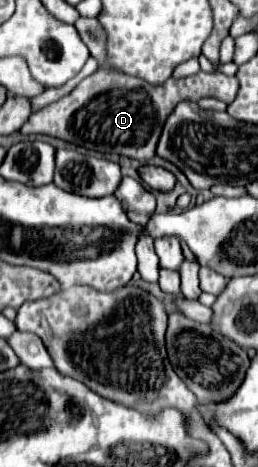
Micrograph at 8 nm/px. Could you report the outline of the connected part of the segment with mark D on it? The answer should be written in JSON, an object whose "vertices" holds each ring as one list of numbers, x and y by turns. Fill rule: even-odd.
{"vertices":[[97,69,91,77,83,79,69,95,35,111,29,117,29,121,21,127,21,133,43,133,75,143,85,149,127,155,145,163,155,155,155,147,163,131,163,125,177,107,177,103,215,97,229,105,237,95,237,89,237,79,227,77,223,73,201,71,183,79,171,77,169,81,165,81,165,85,151,87,147,81,141,81,137,77,133,79,125,73]]}

